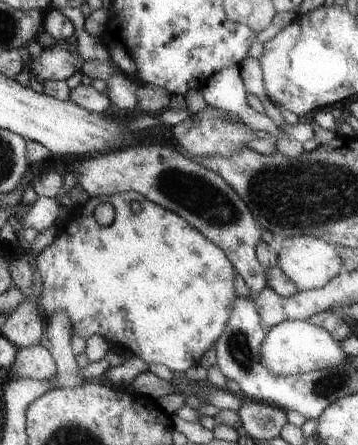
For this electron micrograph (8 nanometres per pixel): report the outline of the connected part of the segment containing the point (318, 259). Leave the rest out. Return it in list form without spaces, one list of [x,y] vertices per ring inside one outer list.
[[[300,235],[283,238],[277,252],[276,266],[290,278],[299,291],[322,288],[333,276],[341,271],[342,260],[336,254],[336,246],[321,238]]]

